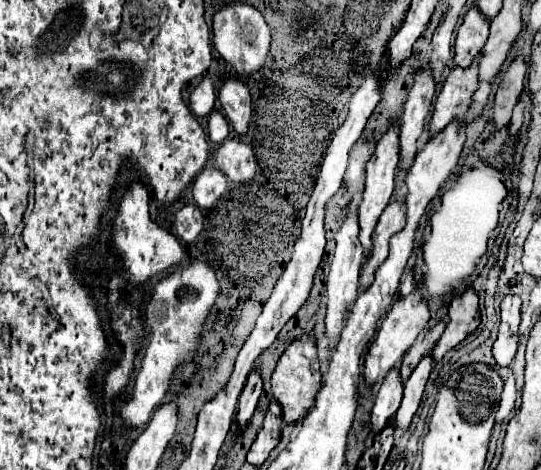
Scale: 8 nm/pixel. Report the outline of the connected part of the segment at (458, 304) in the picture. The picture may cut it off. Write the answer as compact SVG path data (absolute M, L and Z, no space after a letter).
M468 288L460 298L454 298L448 308L448 326L438 340L438 344L432 350L434 362L440 362L448 350L452 350L456 345L476 330L480 324L480 310L478 310L478 294L474 288Z

